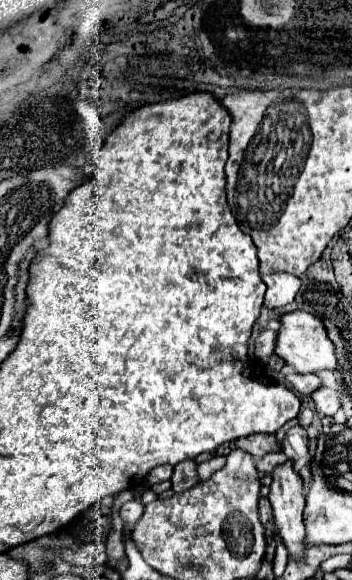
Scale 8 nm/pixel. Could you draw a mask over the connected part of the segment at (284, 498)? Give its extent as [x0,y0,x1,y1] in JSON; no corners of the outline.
[268,460,306,558]

